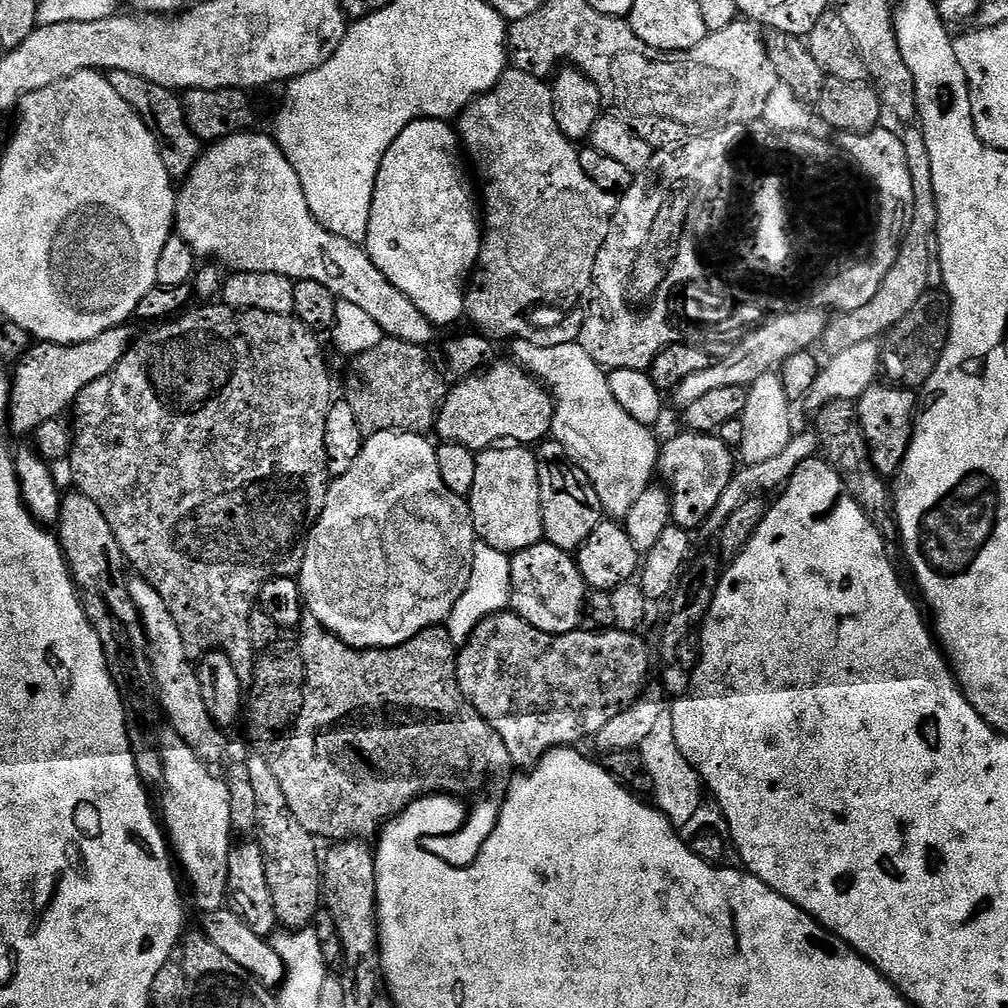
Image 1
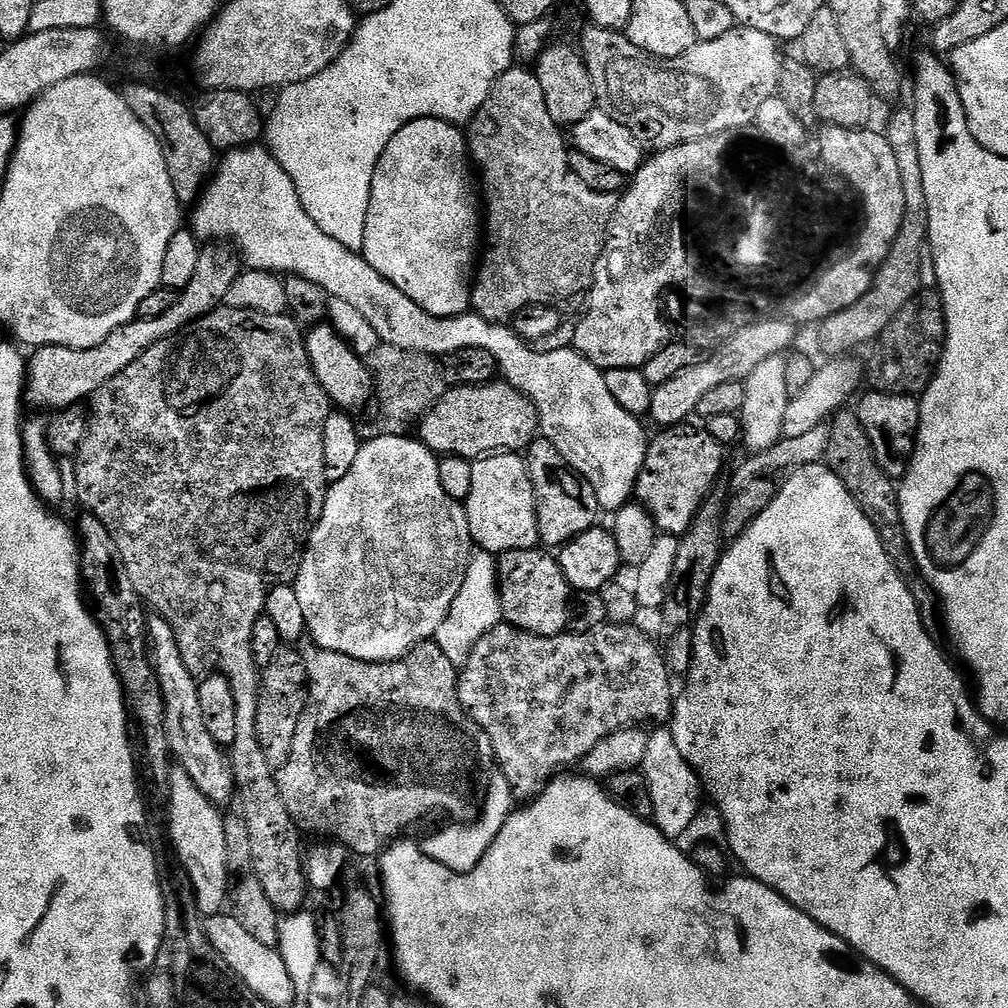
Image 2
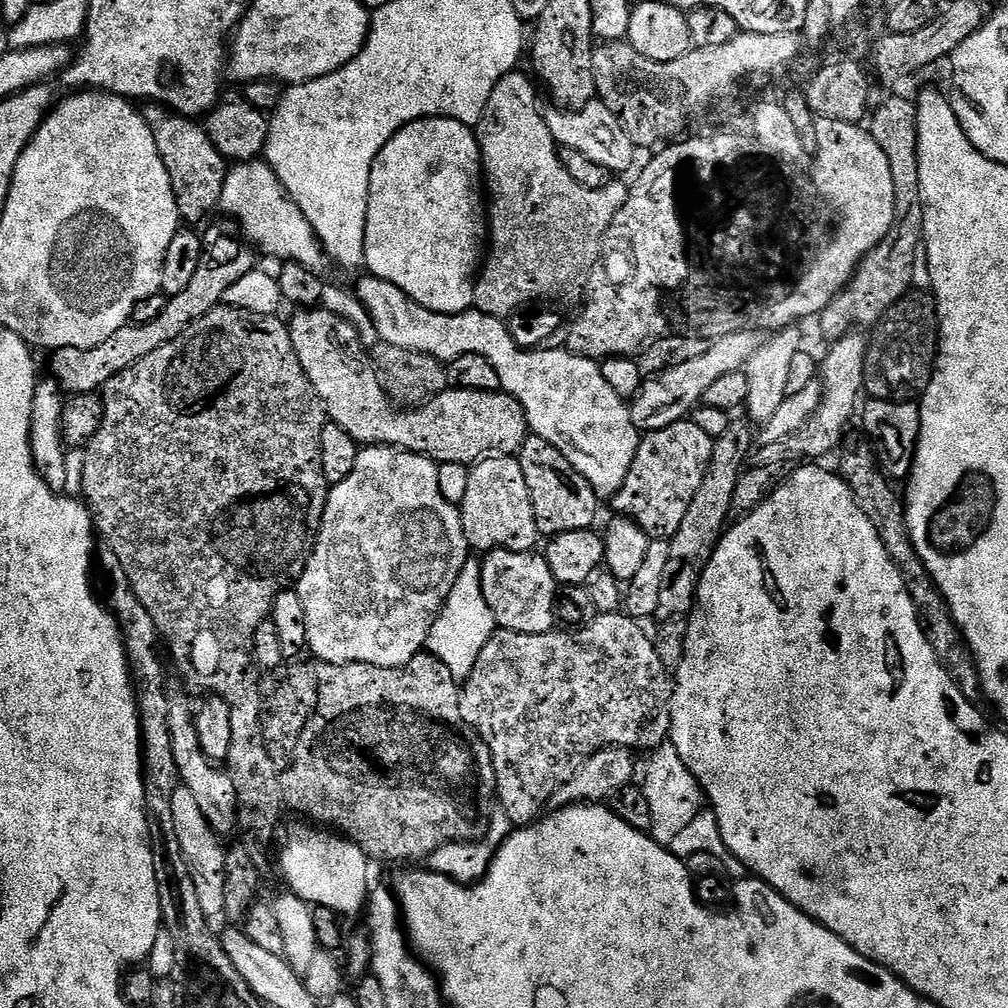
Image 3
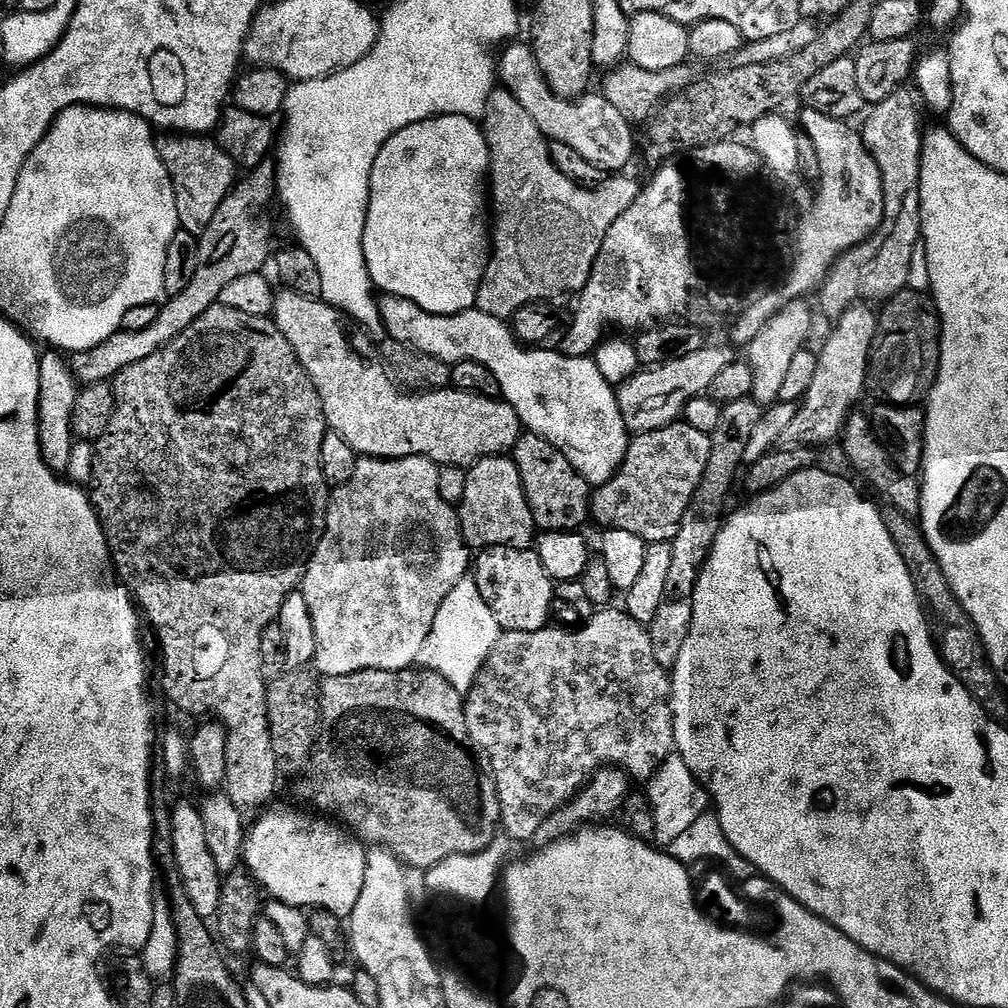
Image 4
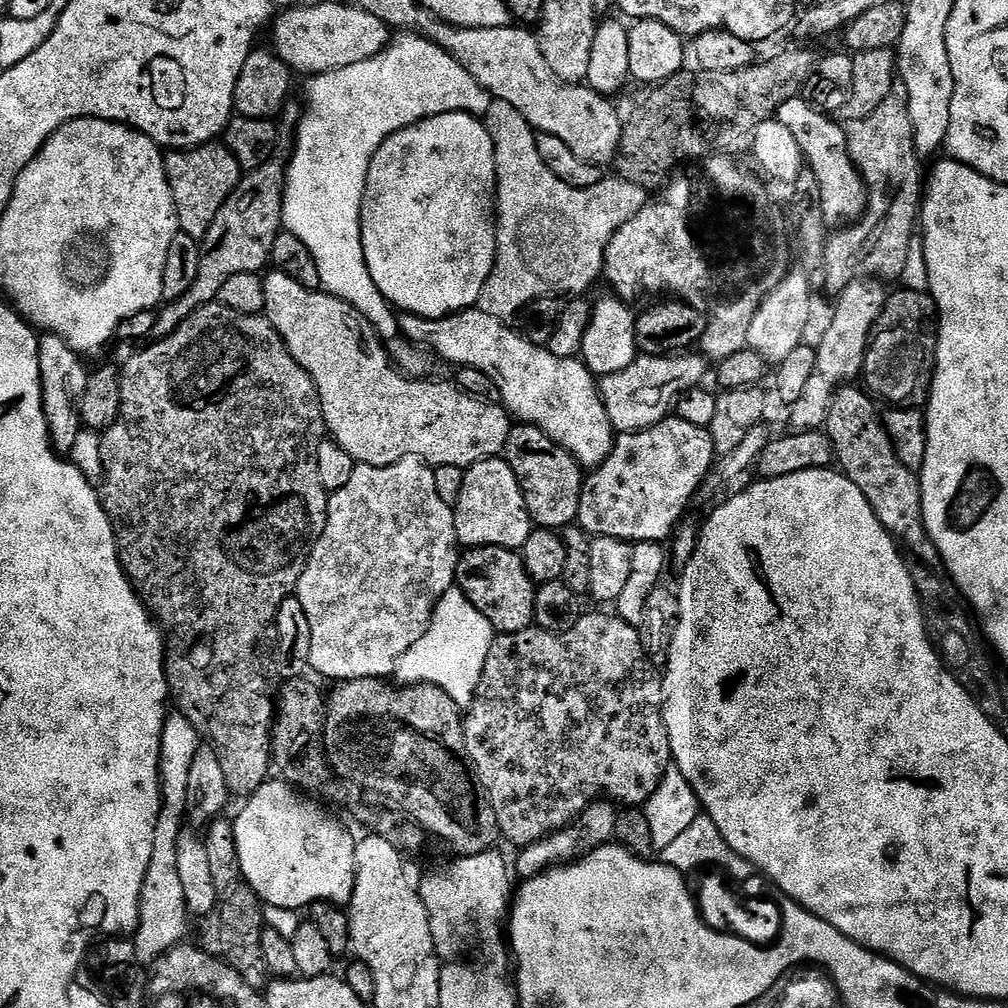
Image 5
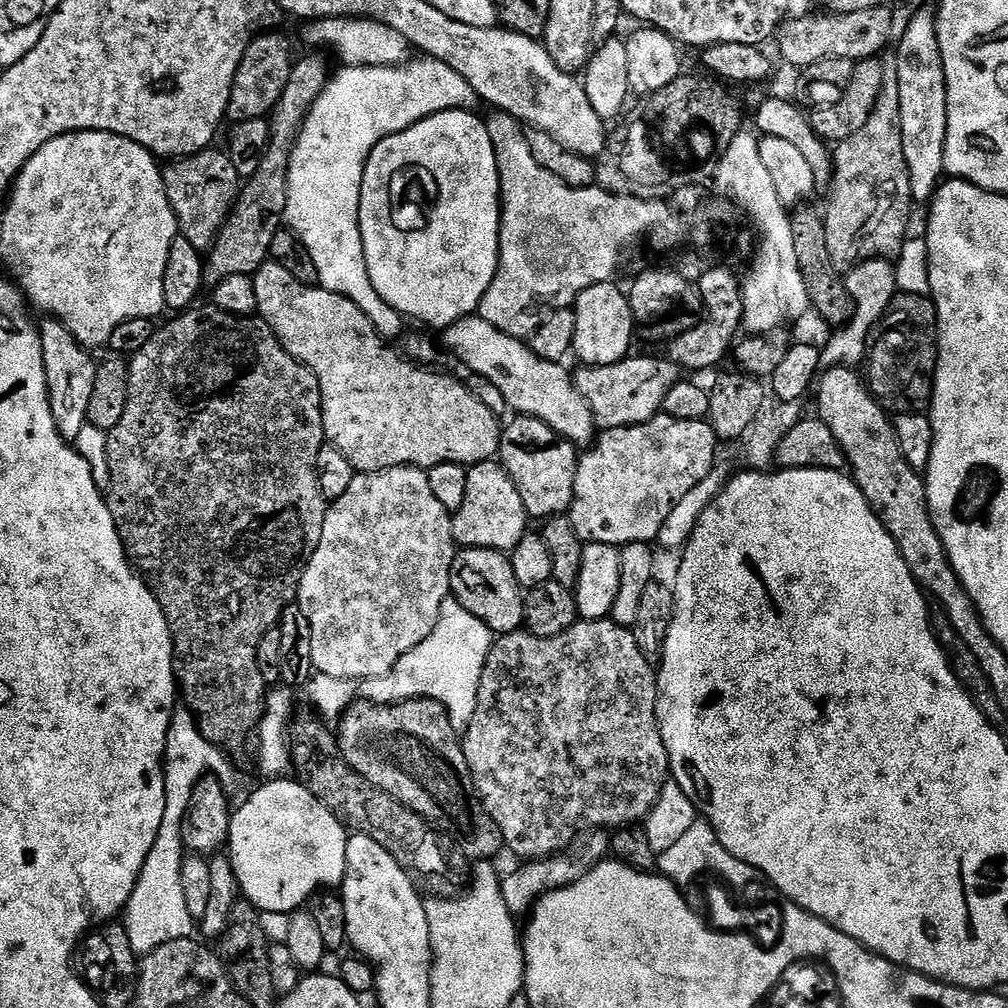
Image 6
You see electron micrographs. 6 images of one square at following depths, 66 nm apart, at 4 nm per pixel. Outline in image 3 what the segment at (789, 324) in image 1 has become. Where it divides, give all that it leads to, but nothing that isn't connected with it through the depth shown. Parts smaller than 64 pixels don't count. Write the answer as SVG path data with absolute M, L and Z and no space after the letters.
M756 330L743 331L728 332L725 336L718 337L713 344L709 343L704 352L698 354L698 358L690 358L690 362L682 362L645 379L639 393L630 400L634 426L640 429L641 433L647 434L685 419L701 403L706 389L718 378L745 371L750 360L756 356L756 351L760 349L762 336Z

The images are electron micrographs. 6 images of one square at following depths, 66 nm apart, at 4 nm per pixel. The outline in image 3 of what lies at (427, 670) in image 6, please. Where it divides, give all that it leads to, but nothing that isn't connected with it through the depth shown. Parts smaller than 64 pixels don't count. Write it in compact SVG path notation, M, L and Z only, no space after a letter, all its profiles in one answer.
M469 558L462 574L458 574L458 582L454 582L454 590L450 590L450 594L444 599L442 610L432 624L426 645L427 651L446 665L457 682L463 682L472 673L474 662L478 662L482 646L486 646L486 642L497 628L494 614L487 598L484 597L481 561Z

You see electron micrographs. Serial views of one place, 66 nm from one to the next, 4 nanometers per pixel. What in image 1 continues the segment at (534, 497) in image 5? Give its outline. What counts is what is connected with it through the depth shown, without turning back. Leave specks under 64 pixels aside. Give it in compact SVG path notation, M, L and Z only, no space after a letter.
M548 438L535 449L538 462L538 490L540 491L540 509L544 540L562 550L575 553L594 534L605 515L602 502L582 469L566 454L562 445Z

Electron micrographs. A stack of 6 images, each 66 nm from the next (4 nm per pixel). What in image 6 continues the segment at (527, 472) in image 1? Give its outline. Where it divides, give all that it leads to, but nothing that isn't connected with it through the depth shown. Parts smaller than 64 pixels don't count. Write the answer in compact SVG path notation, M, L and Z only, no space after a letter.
M495 459L484 460L468 468L466 499L452 517L452 529L457 545L466 548L493 548L511 553L529 531L530 517L518 486L503 464Z

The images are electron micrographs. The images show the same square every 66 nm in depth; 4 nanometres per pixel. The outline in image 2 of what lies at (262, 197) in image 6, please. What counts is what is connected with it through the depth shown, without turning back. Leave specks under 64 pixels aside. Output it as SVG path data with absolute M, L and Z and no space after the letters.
M227 242L205 243L200 250L198 270L194 274L194 278L190 278L190 286L179 289L176 304L170 306L170 310L166 310L166 314L162 314L158 318L137 318L126 322L126 326L118 326L118 330L114 330L108 337L102 338L102 342L98 342L98 346L67 348L66 346L45 344L44 347L35 349L26 364L27 403L29 405L33 404L36 407L33 409L36 410L44 410L40 408L59 410L75 404L84 404L95 392L102 390L102 386L106 386L106 382L110 382L110 378L122 374L122 370L126 370L126 366L130 366L130 362L142 358L142 354L146 354L146 350L150 350L150 346L154 346L154 342L162 342L166 338L178 334L186 326L190 326L196 320L201 320L206 314L210 314L216 308L221 307L230 286L234 286L234 278L238 278L241 271L241 257L238 255L237 249L233 248L231 244Z

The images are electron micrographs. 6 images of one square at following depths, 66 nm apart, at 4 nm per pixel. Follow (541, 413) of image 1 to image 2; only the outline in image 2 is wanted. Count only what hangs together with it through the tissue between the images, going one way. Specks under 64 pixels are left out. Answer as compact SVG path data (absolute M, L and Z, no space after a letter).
M493 382L490 384L461 384L449 387L444 397L435 404L423 420L419 421L419 439L432 452L445 456L460 456L464 460L478 460L481 456L491 456L497 452L519 453L527 449L537 439L540 415L536 413L532 400L519 392L513 384Z

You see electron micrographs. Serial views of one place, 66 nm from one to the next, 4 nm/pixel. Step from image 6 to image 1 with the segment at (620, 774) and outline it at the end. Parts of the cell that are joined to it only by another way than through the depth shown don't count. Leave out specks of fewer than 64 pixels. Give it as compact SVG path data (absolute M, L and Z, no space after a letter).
M511 610L496 612L485 618L476 627L474 634L470 634L466 643L459 645L456 654L458 686L472 708L478 710L478 714L482 714L482 718L486 718L488 725L495 730L496 739L508 751L509 761L513 765L516 763L520 770L528 770L536 765L546 753L551 752L553 748L571 748L580 746L583 740L591 741L604 729L606 722L610 722L612 718L618 718L618 714L622 714L622 710L626 710L634 701L644 695L650 684L648 671L652 668L652 656L648 653L648 648L644 645L641 636L635 632L619 630L577 630L570 634L555 636L554 634L546 634L542 630L534 630L534 626L530 626L522 617Z

